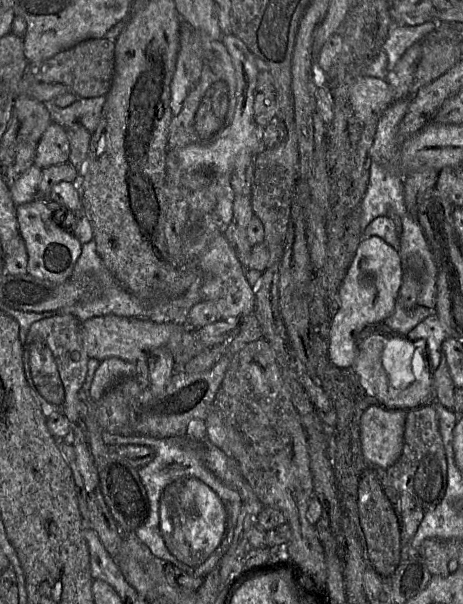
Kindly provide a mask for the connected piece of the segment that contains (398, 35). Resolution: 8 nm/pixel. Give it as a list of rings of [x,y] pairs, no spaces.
[[[435,20],[417,26],[393,23],[382,46],[387,56],[388,72],[393,69],[408,48],[414,43],[421,41],[426,35],[431,33],[437,25],[438,23]]]

